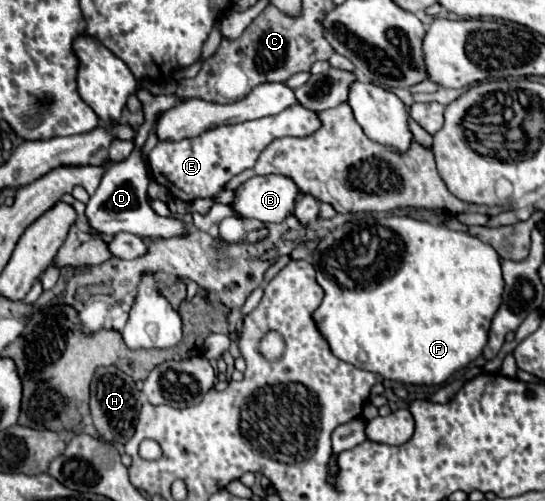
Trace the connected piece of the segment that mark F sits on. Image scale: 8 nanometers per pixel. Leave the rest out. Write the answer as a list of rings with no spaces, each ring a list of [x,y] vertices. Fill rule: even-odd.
[[[374,215],[358,221],[350,221],[342,227],[336,227],[334,237],[324,237],[320,239],[316,251],[314,251],[314,269],[316,269],[316,279],[320,287],[324,289],[324,301],[322,305],[314,311],[314,321],[318,323],[322,335],[326,337],[332,353],[358,367],[364,371],[372,371],[382,375],[384,379],[390,381],[400,381],[408,385],[442,385],[448,381],[456,371],[464,369],[468,363],[472,363],[484,349],[488,341],[488,331],[492,325],[492,317],[496,315],[500,301],[502,301],[502,291],[504,291],[504,279],[502,279],[502,269],[500,269],[500,255],[490,247],[488,243],[482,243],[478,237],[472,237],[464,231],[450,231],[442,225],[430,225],[426,221],[416,221],[410,217],[394,217],[394,215]]]

